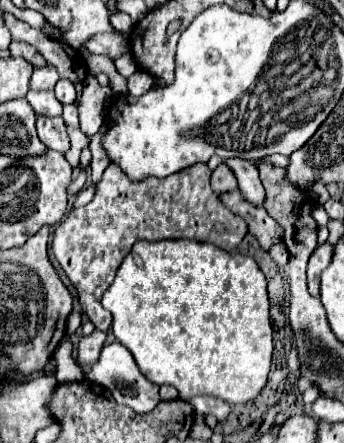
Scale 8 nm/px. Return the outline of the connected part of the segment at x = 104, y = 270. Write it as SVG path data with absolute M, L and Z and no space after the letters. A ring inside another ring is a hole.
M110 164L104 170L102 180L96 184L92 202L74 208L66 220L58 224L52 238L52 252L78 290L82 310L98 330L106 332L112 324L112 316L100 300L136 240L192 238L198 242L212 242L222 250L234 250L242 242L248 232L246 222L220 204L218 194L210 188L210 176L212 170L208 164L194 164L164 180L148 176L148 180L132 184L120 168ZM214 222L222 222L224 232L214 232Z

